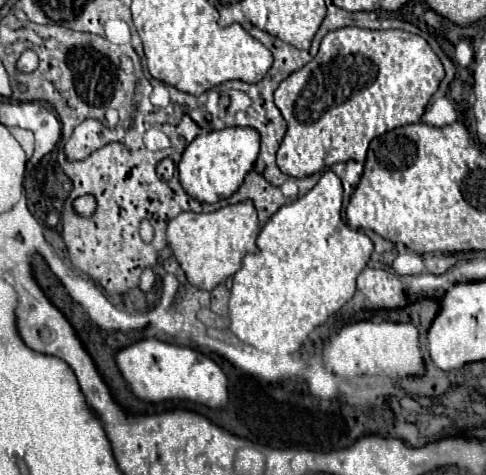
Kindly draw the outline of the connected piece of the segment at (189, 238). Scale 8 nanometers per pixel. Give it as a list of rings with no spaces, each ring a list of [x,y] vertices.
[[[250,201],[226,205],[214,213],[180,213],[168,223],[168,245],[192,287],[212,291],[232,277],[248,253],[256,253],[258,217]]]

